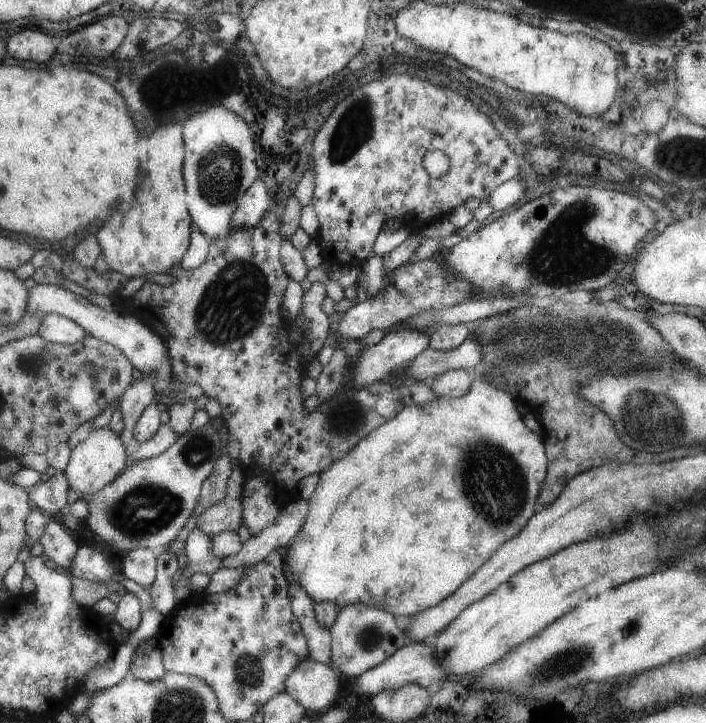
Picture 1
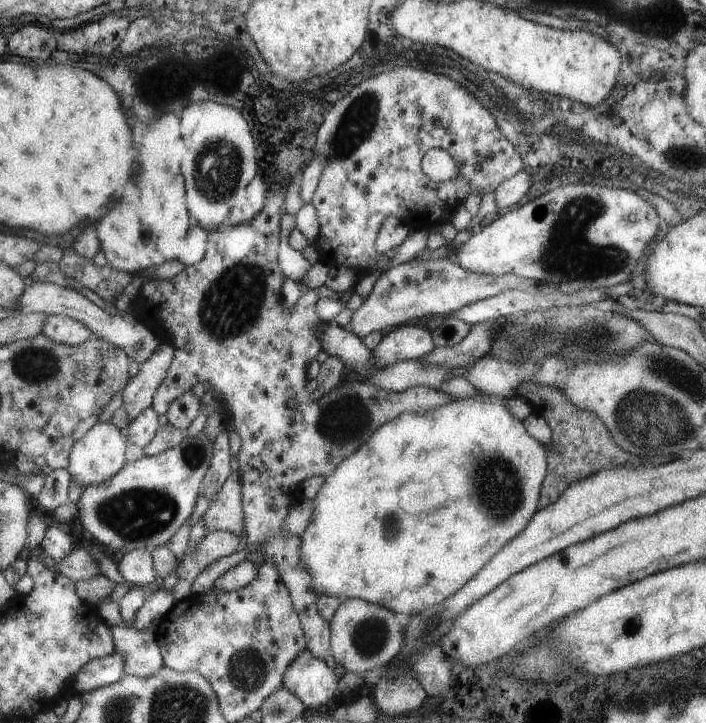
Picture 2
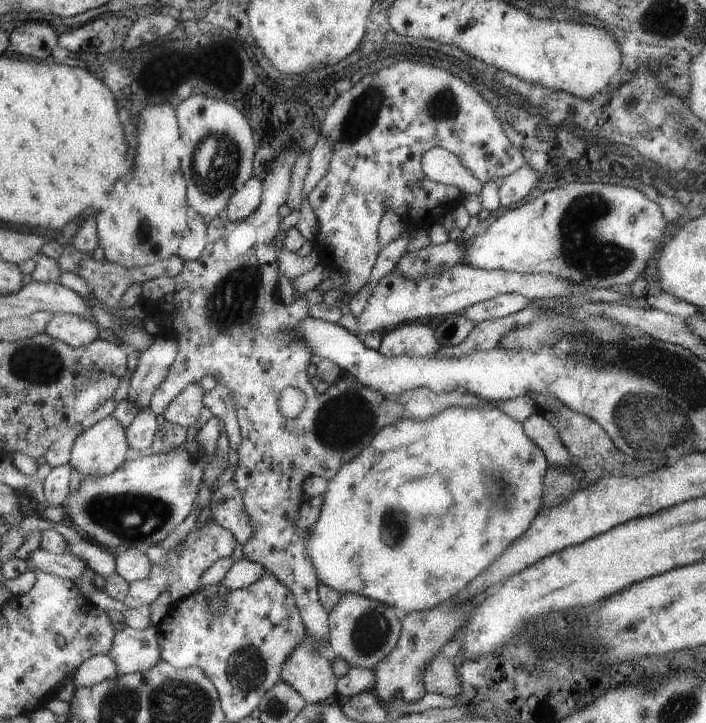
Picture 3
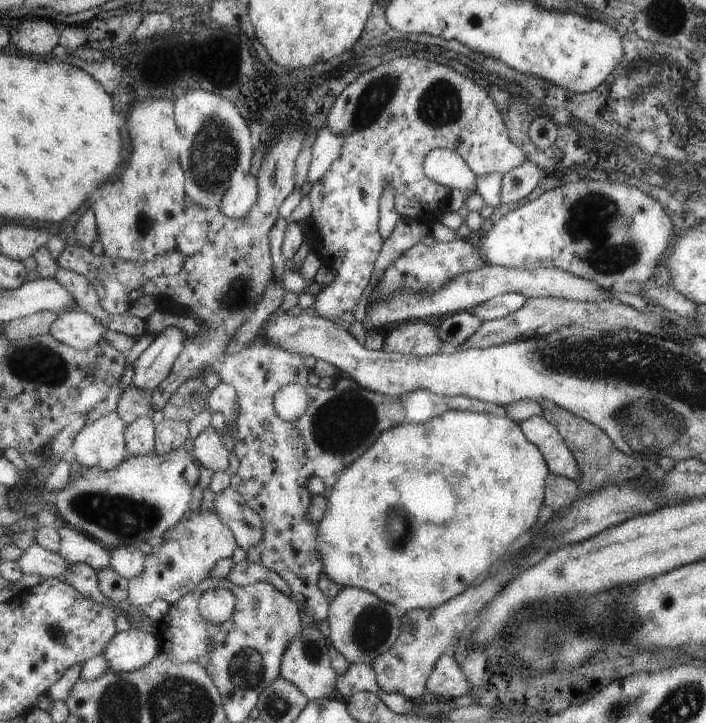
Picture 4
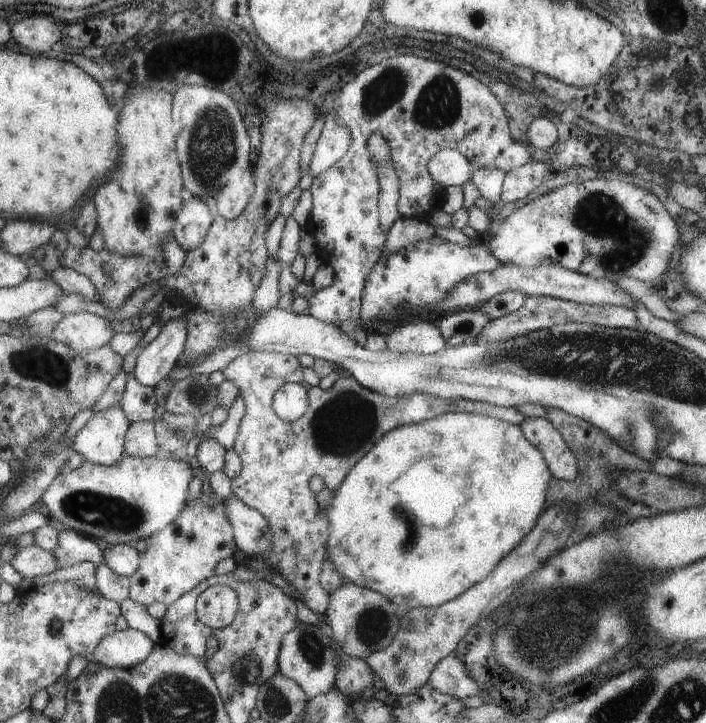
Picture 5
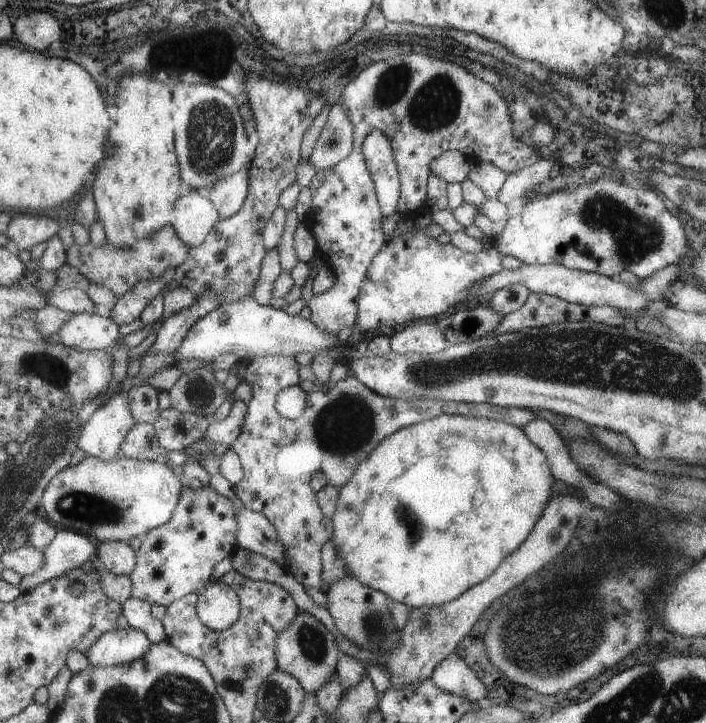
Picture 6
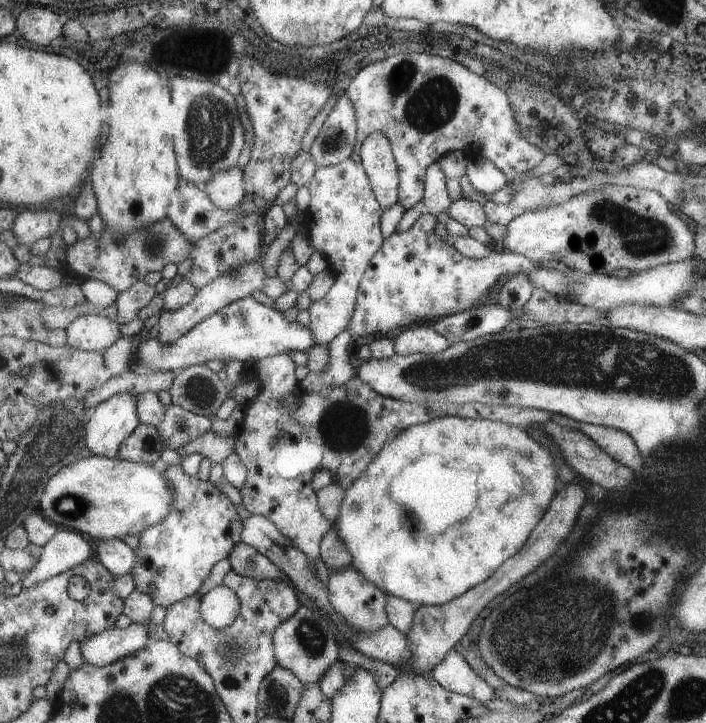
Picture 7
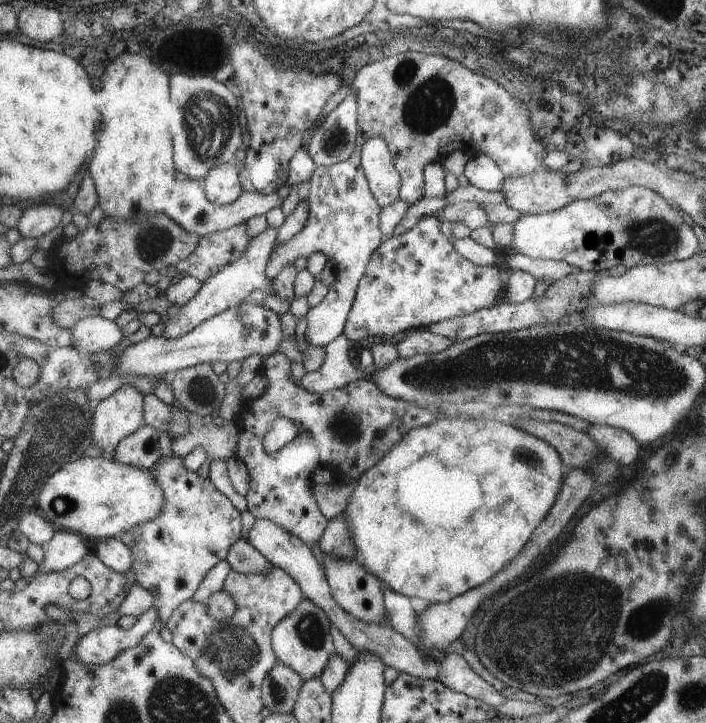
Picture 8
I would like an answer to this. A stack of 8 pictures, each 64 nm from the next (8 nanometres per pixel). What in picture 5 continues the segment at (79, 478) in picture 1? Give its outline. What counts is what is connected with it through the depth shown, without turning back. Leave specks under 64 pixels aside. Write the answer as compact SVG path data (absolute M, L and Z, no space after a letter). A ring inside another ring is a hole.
M121 404L94 413L92 418L80 429L74 437L72 448L78 454L82 454L84 461L90 461L101 465L111 465L118 462L125 455L124 443L127 431L131 428L129 420Z

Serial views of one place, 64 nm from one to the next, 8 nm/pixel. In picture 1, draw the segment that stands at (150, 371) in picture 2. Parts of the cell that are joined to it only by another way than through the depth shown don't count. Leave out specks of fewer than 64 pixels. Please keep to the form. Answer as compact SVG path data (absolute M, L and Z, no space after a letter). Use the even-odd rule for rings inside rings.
M141 375L119 398L118 408L121 410L124 421L124 428L121 430L120 436L126 445L135 439L133 430L139 422L140 415L149 404L155 402L154 383L155 378L152 375Z

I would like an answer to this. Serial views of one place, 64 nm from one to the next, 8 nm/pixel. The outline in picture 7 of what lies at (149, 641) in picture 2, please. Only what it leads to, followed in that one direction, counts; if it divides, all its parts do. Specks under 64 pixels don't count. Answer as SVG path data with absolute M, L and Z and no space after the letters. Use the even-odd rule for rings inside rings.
M133 623L126 629L112 625L82 641L81 653L86 663L103 667L144 648L148 639L146 623Z

